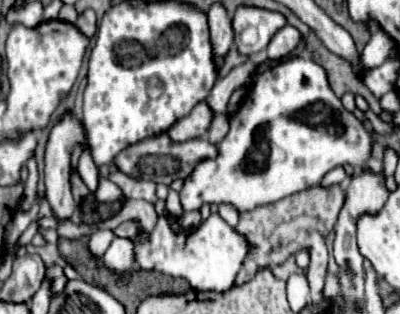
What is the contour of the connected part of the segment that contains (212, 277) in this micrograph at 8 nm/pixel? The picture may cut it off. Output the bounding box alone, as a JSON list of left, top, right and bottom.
[134,213,248,293]

